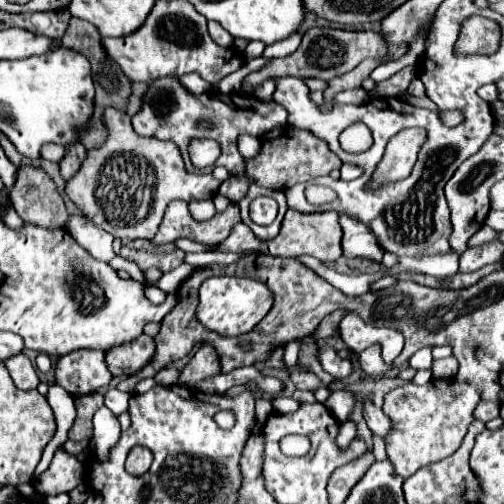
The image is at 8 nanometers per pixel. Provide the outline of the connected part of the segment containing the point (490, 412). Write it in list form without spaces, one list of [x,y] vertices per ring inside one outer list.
[[[485,401],[479,403],[479,405],[475,407],[473,417],[479,419],[479,421],[483,421],[483,423],[487,423],[487,421],[499,417],[499,403],[491,403],[491,401],[487,401],[487,403],[485,403]]]

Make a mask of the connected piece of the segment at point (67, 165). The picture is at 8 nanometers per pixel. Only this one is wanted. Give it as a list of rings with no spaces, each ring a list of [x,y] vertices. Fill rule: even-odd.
[[[67,147],[67,155],[61,159],[61,177],[65,179],[65,181],[69,181],[75,173],[77,173],[77,169],[81,167],[81,163],[85,161],[85,157],[87,157],[87,149],[85,147]]]

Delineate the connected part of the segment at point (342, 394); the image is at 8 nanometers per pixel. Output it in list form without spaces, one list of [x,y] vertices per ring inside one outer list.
[[[349,389],[333,391],[323,405],[327,407],[329,413],[333,413],[333,417],[337,417],[339,421],[345,421],[351,415],[353,407],[355,407],[355,395]]]

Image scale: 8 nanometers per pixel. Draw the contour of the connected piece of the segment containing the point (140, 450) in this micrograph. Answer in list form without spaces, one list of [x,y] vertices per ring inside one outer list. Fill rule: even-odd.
[[[133,447],[125,462],[125,469],[128,473],[135,476],[141,476],[149,471],[153,463],[153,455],[147,447]]]

